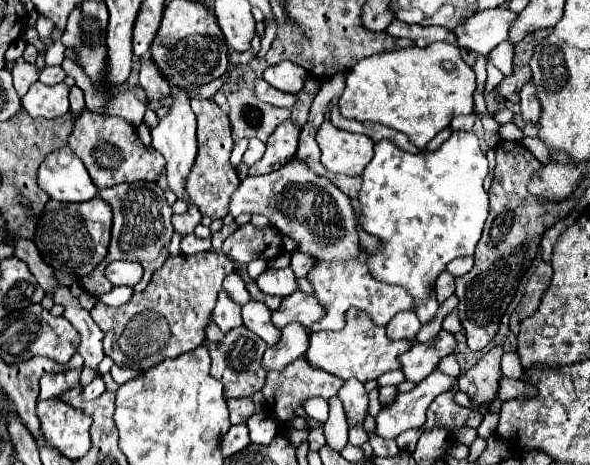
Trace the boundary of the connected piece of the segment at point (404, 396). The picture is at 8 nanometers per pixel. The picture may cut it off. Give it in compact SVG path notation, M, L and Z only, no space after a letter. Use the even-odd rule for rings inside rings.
M433 371L429 377L417 383L415 389L411 389L409 393L401 393L391 403L391 407L383 407L383 411L375 419L375 433L383 439L397 439L407 429L419 429L431 401L443 391L447 391L451 385L455 385L455 377Z

